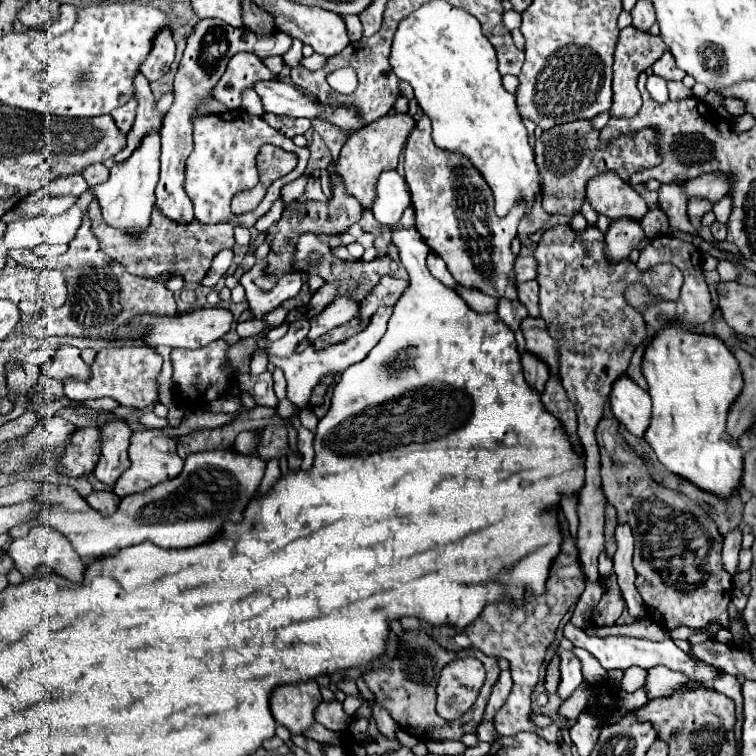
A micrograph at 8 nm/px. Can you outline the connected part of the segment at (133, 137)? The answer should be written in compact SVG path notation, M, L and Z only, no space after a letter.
M138 73L136 77L136 99L138 99L138 113L136 113L136 121L128 133L128 145L124 151L120 151L114 161L120 163L124 159L128 159L136 149L138 145L142 143L144 135L150 135L150 131L160 131L160 123L164 119L164 113L158 113L156 111L156 99L152 95L152 89L150 89L150 83L148 79Z

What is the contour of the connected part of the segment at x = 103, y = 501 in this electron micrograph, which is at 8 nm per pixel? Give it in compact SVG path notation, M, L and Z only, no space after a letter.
M94 491L94 493L90 493L90 495L86 497L86 501L88 501L88 505L90 505L92 509L96 509L98 513L102 513L102 515L112 515L112 513L116 513L116 507L118 507L118 503L120 503L120 497L118 497L114 491Z

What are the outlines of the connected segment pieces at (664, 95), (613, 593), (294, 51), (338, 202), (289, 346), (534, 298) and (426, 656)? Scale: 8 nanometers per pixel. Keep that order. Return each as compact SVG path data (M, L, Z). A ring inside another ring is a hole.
M650 75L648 77L648 83L646 83L650 95L660 101L660 103L666 103L668 101L668 89L666 89L666 79L658 77L658 75Z
M614 571L606 577L600 577L600 581L606 585L606 591L600 599L600 603L596 605L596 609L592 611L592 623L602 627L602 625L614 625L618 621L618 617L624 611L624 599L622 599L622 591L616 583L616 575Z
M298 39L292 41L292 47L284 53L284 63L290 67L300 67L300 59L302 59L302 43Z
M340 185L334 187L334 195L328 203L317 203L317 201L308 201L304 203L292 203L284 213L282 219L268 229L266 233L266 241L270 243L270 253L266 257L266 275L276 275L282 277L286 273L296 271L294 269L294 251L296 251L296 243L298 237L304 233L314 233L314 235L340 235L344 231L348 231L350 225L358 223L362 217L364 207L350 195L346 195L342 191Z
M307 319L298 320L290 324L289 329L284 337L274 341L268 341L266 335L260 335L258 337L258 343L256 343L256 349L260 351L266 351L268 355L268 363L272 363L274 367L280 367L286 375L286 381L288 381L288 399L298 405L300 409L308 407L308 399L310 399L310 393L314 389L314 385L318 385L318 381L330 373L330 371L338 371L342 373L344 369L348 369L350 365L354 363L360 363L368 353L370 349L380 341L380 337L384 335L386 329L366 329L358 335L354 335L352 339L346 339L344 343L338 343L338 345L332 345L324 351L316 351L312 345L306 347L302 353L296 352L297 345L307 337L310 329L310 323Z
M536 281L518 283L518 295L520 295L520 301L526 305L530 317L540 317L540 313L538 313L538 283Z
M414 629L414 631L404 631L400 635L400 647L396 651L396 657L386 667L378 667L378 669L364 673L364 681L368 679L368 689L374 693L376 701L384 709L388 709L392 719L400 723L404 731L416 735L420 741L444 741L444 739L460 739L466 733L476 733L476 727L480 725L482 715L484 715L484 707L490 699L492 685L498 679L498 673L500 669L496 665L496 659L484 655L480 649L472 647L472 649L462 649L462 651L448 651L440 647L426 631ZM458 657L476 657L478 661L482 661L486 669L486 681L480 689L478 701L464 713L464 717L446 721L438 717L436 713L436 679L440 677L442 667Z

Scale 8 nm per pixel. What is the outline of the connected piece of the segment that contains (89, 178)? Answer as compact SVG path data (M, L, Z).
M96 163L96 165L86 167L86 169L82 171L82 177L86 179L86 183L88 183L90 187L92 187L92 185L98 185L98 183L104 183L104 181L108 179L108 175L110 175L110 171L108 171L108 167L102 165L102 163Z

